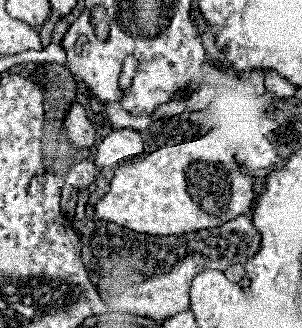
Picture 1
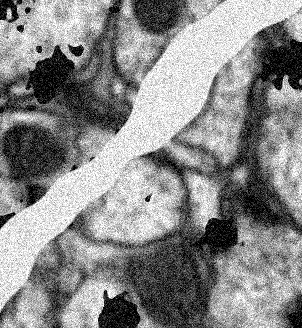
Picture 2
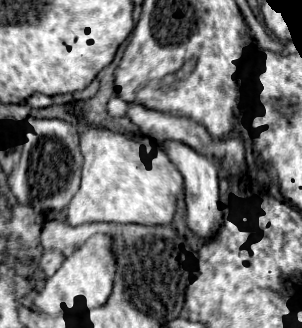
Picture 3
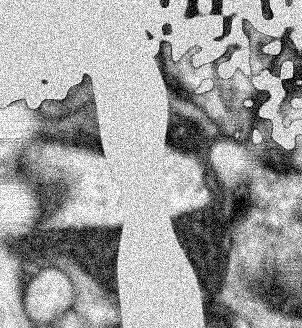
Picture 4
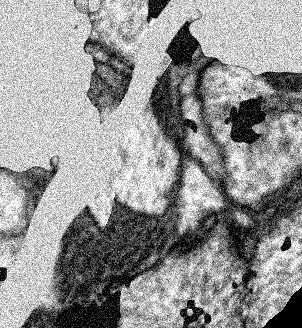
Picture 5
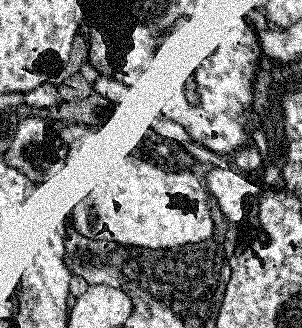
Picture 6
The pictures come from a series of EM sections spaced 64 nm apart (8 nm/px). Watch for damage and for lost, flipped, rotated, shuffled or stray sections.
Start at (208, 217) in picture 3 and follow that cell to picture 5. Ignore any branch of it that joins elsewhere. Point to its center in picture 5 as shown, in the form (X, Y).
(200, 192)

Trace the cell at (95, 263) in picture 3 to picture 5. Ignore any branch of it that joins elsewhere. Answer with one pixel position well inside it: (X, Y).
(2, 203)

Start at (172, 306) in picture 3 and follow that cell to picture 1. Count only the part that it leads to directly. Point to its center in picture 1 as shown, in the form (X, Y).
(150, 275)

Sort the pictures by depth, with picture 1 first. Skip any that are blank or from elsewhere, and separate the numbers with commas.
1, 4, 6, 5, 2, 3

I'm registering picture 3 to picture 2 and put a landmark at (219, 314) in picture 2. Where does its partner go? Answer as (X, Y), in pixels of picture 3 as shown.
(196, 303)

